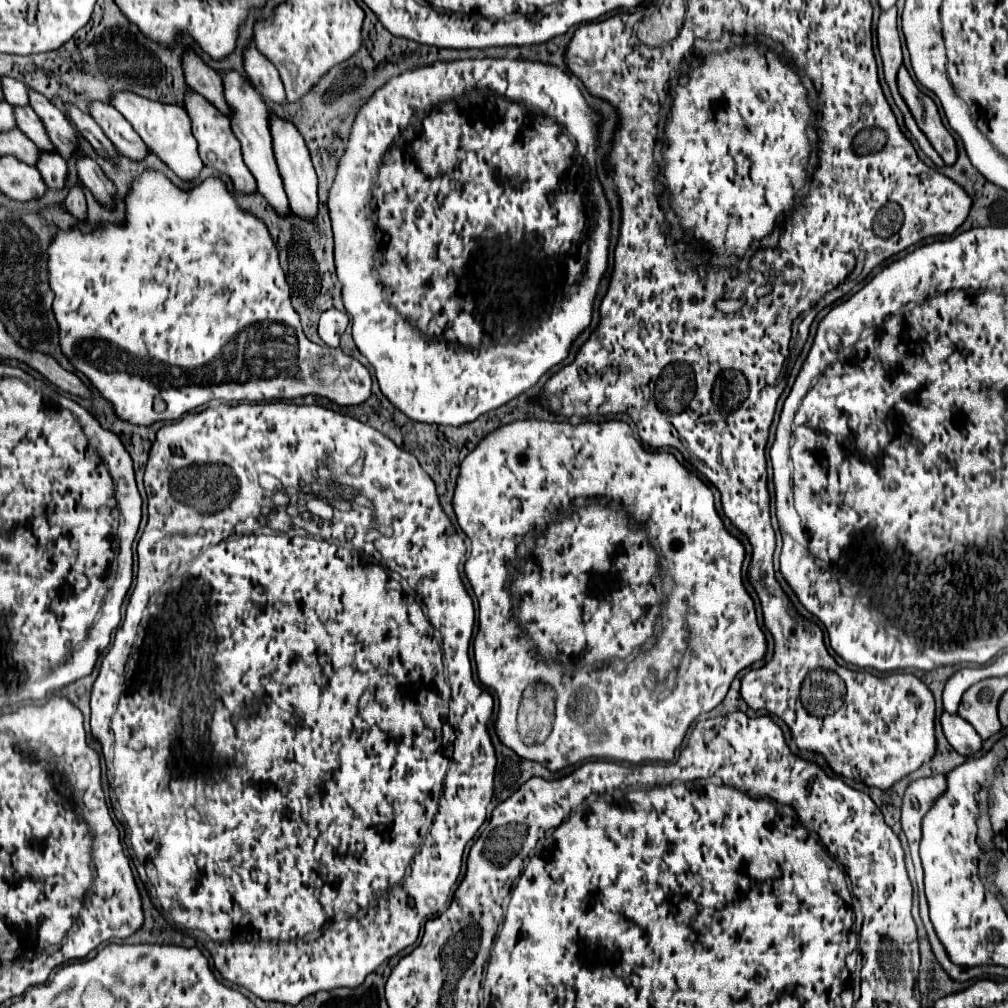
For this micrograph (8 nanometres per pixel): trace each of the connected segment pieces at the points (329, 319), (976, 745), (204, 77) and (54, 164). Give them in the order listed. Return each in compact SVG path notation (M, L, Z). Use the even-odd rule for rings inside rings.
M327 310L319 320L319 336L329 346L339 346L339 338L349 324L349 316L339 310Z
M943 712L941 716L941 726L943 726L943 732L949 740L949 744L963 756L969 756L969 754L975 754L981 750L983 746L983 738L977 734L977 730L967 722L963 720L959 714L947 714Z
M187 52L183 56L183 70L187 76L187 84L193 92L207 98L225 116L231 116L231 108L223 94L223 80L213 68L205 66L195 52Z
M41 152L41 158L39 158L39 164L37 164L43 180L47 182L49 188L53 190L61 190L65 186L65 180L67 180L67 162L65 158L61 158L59 154L51 154L51 152Z

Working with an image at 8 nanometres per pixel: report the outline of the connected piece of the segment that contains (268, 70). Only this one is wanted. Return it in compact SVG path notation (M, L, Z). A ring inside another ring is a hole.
M253 44L245 50L243 62L245 62L245 72L251 80L251 84L257 88L257 92L265 100L273 100L277 104L287 102L285 88L283 88L283 82L279 78L277 68Z

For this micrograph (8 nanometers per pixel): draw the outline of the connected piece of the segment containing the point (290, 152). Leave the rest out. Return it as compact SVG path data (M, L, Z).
M275 114L271 116L271 134L273 134L275 158L277 158L277 164L279 164L279 172L283 176L283 184L285 184L285 192L287 192L287 198L289 198L289 204L291 204L291 212L301 220L313 222L315 214L319 210L317 176L315 176L315 168L311 164L305 140L303 140L303 136L299 136L299 130L295 126L277 118Z

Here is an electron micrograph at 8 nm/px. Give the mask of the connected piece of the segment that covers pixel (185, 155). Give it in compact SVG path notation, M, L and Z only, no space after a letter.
M119 92L113 96L111 104L131 122L135 132L143 138L147 148L157 154L181 180L197 180L199 172L203 170L203 162L197 152L197 140L191 132L191 120L187 116L187 110L177 104L163 104L155 100L141 98L131 92Z

